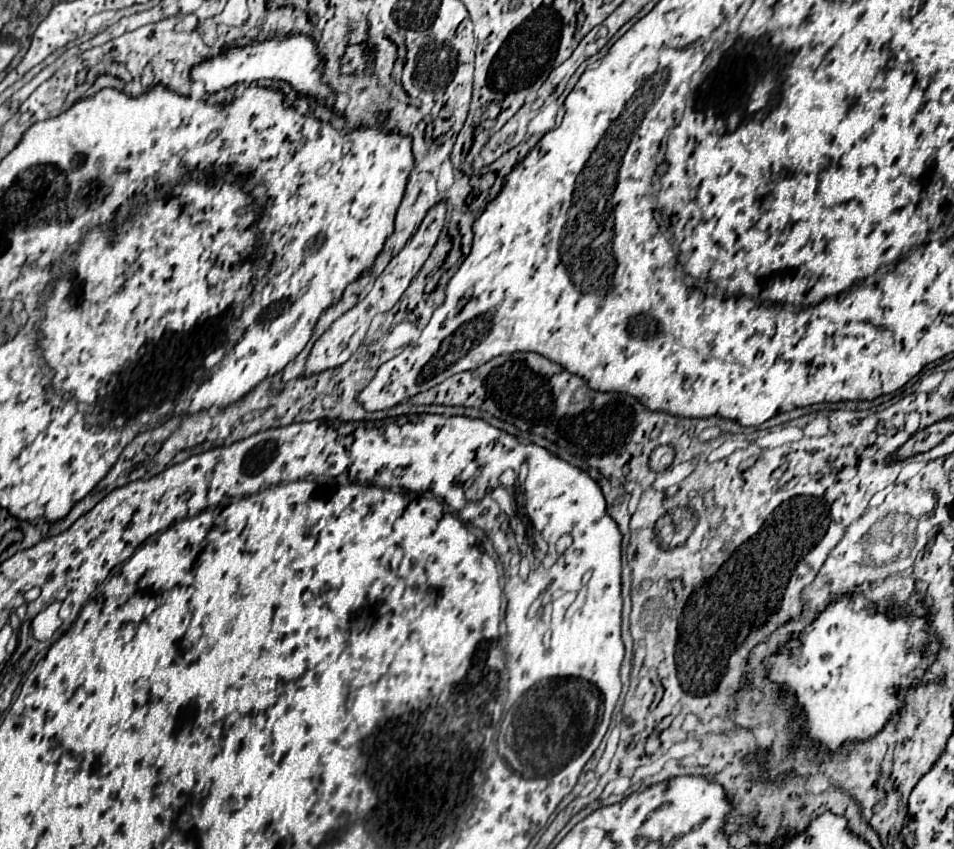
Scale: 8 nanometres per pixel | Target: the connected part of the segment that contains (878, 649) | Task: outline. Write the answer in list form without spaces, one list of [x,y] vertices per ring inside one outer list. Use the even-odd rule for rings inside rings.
[[[846,595],[844,599],[826,607],[818,619],[806,627],[802,635],[786,645],[786,649],[778,651],[768,659],[770,679],[778,683],[786,683],[798,697],[800,705],[806,707],[806,721],[808,721],[808,737],[800,741],[806,743],[822,743],[826,749],[834,749],[834,745],[842,745],[842,741],[854,739],[860,741],[862,737],[870,737],[870,733],[878,733],[882,725],[886,725],[886,717],[898,709],[898,691],[910,685],[910,681],[918,681],[922,677],[924,661],[930,661],[930,653],[938,649],[934,641],[926,651],[916,655],[922,649],[922,641],[928,637],[928,621],[926,617],[900,617],[890,619],[888,613],[868,613],[868,609],[854,611],[854,599]],[[804,657],[808,659],[806,667],[798,667],[796,661]]]

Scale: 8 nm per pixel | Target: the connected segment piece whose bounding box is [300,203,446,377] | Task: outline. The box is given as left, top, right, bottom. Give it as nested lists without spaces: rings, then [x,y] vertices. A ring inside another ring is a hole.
[[[438,203],[434,209],[430,209],[430,213],[426,215],[426,219],[422,221],[418,233],[406,243],[406,247],[388,263],[388,267],[382,271],[382,275],[376,279],[372,291],[362,299],[358,301],[350,311],[346,311],[340,319],[336,319],[330,329],[314,343],[308,359],[306,359],[306,365],[302,369],[302,377],[310,377],[310,375],[316,375],[316,373],[322,373],[326,369],[334,369],[342,363],[346,363],[356,351],[358,347],[362,345],[364,337],[366,337],[366,331],[370,327],[370,321],[378,315],[378,313],[386,313],[390,311],[398,299],[402,297],[402,293],[408,289],[410,281],[418,275],[418,271],[422,269],[424,261],[430,257],[430,251],[432,247],[436,245],[438,241],[438,235],[444,227],[444,217],[446,217],[446,205],[444,203]]]

